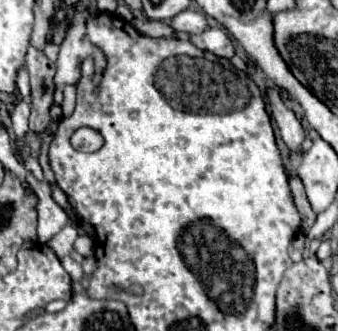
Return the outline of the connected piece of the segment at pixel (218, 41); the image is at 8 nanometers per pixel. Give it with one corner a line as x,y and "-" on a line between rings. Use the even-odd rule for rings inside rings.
208,27
206,31
202,31
198,35
190,35
190,41
196,47
200,47
204,51
210,51
218,57
230,59
234,55
234,45
232,45
230,37
226,35
226,31
220,29
220,27

